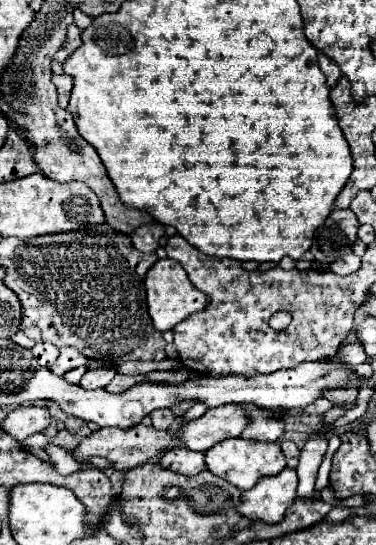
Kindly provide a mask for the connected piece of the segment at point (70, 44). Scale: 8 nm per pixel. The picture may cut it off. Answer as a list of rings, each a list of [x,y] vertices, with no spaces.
[[[71,24],[71,26],[69,26],[69,32],[67,32],[67,40],[65,40],[65,44],[59,48],[59,52],[53,56],[53,60],[55,60],[55,62],[67,60],[69,54],[73,54],[79,46],[81,46],[81,30],[79,30],[75,24]]]

